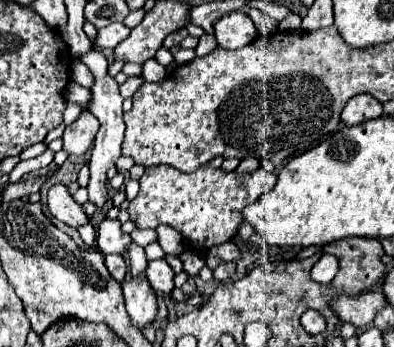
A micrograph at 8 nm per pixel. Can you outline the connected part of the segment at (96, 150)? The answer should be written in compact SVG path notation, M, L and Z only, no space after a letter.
M91 49L91 53L87 53L87 57L83 57L83 63L91 69L91 73L95 75L95 85L91 87L93 93L93 103L91 103L91 113L99 119L101 127L97 131L97 137L93 141L93 153L91 153L91 161L89 161L89 171L91 171L91 179L87 185L89 191L89 201L97 205L97 209L103 209L111 195L109 195L109 187L107 187L107 169L115 167L115 161L121 157L121 143L123 143L123 133L125 133L125 123L123 123L123 97L119 93L117 83L111 83L113 77L107 75L107 59L103 57L101 51Z

